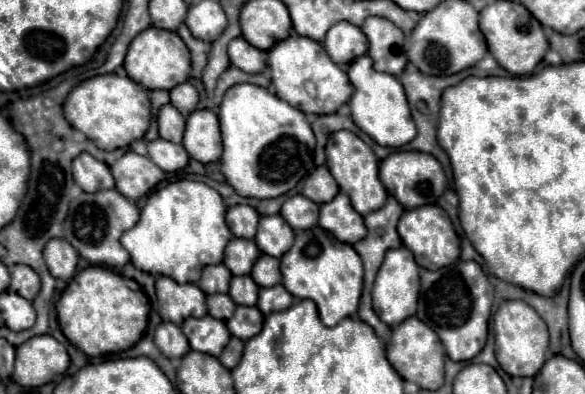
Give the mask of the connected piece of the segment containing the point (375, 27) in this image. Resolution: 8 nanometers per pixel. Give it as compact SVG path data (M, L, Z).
M369 16L365 24L361 26L363 34L369 40L369 56L375 62L375 70L387 72L387 74L401 74L407 56L405 56L405 36L401 28L397 28L387 18Z

